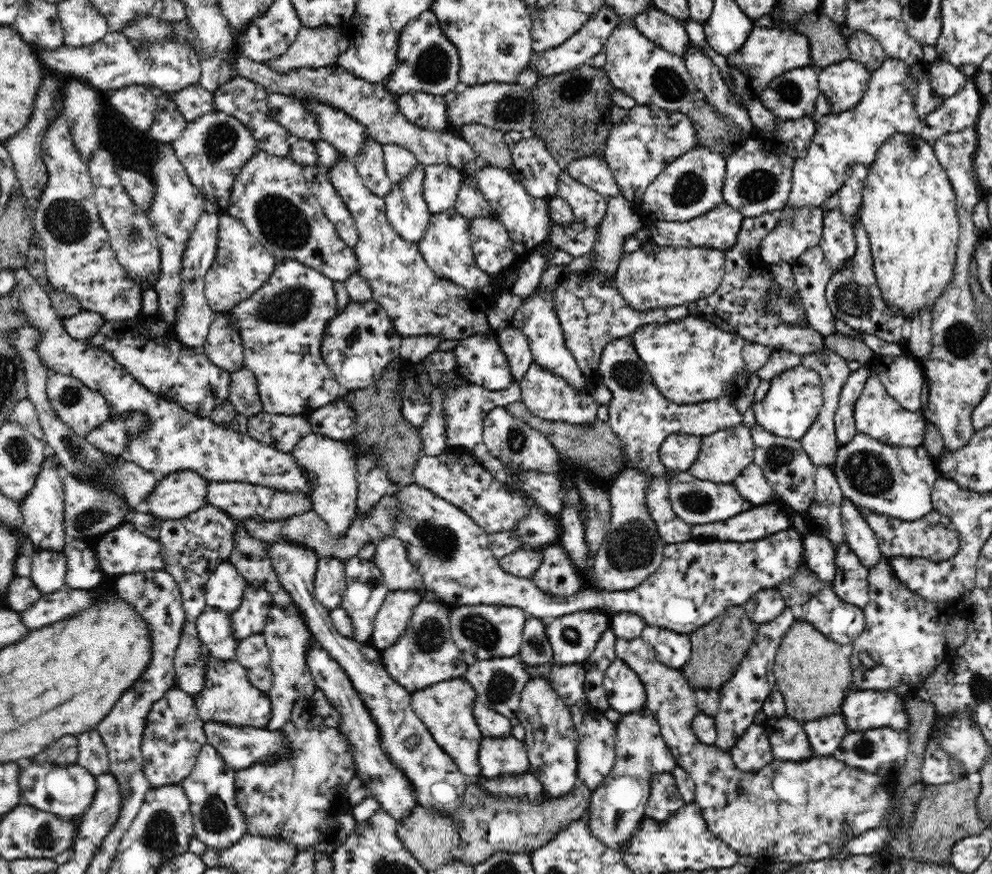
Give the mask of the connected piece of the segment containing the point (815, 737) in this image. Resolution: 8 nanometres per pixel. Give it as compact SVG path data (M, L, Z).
M840 713L802 724L815 757L833 757L847 734L846 724L845 717Z

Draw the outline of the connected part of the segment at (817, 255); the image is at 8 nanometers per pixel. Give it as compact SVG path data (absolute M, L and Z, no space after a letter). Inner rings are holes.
M820 246L809 248L792 262L796 289L803 303L810 326L827 337L836 332L834 313L826 299L828 280L833 271Z

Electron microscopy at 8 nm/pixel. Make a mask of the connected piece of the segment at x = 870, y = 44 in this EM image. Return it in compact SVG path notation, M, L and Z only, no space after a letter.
M862 30L847 36L847 47L849 58L862 63L871 73L878 70L887 58L878 40Z

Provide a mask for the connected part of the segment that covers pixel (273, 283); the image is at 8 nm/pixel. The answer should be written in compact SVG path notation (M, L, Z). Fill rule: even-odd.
M284 259L279 260L276 269L258 292L254 292L250 298L228 312L231 324L240 333L245 356L244 368L249 369L256 378L264 412L286 416L301 414L309 417L316 408L334 402L345 392L320 353L324 328L328 320L338 316L337 311L334 281L330 277L296 260Z

